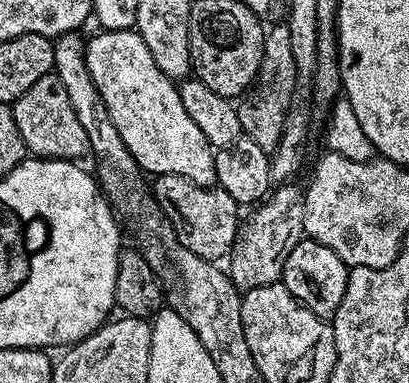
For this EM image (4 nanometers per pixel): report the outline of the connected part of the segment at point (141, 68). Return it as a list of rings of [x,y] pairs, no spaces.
[[[102,29],[97,33],[84,43],[88,73],[108,109],[112,125],[116,125],[116,133],[124,137],[124,145],[128,145],[128,153],[132,153],[138,166],[154,177],[179,175],[201,187],[215,186],[215,148],[188,117],[175,80],[169,79],[160,65],[152,61],[152,53],[148,53],[148,45],[144,45],[137,30]]]

